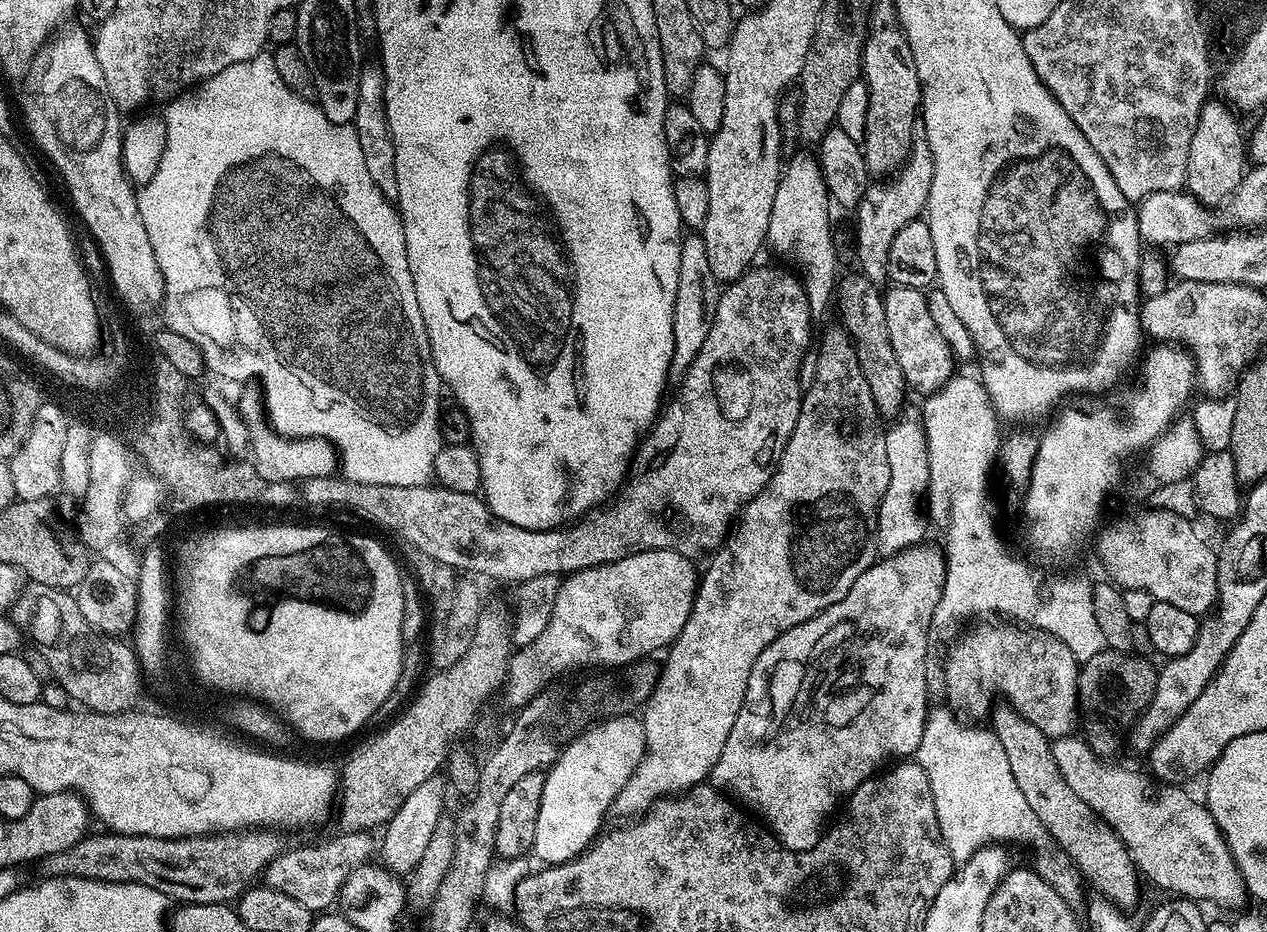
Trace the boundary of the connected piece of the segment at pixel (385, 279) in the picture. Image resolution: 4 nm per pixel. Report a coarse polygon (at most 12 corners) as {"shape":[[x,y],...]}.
{"shape":[[267,51],[139,189],[163,322],[344,479],[441,450],[404,224]]}

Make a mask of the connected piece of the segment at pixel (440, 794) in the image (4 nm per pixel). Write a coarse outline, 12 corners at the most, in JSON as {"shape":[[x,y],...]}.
{"shape":[[436,773],[383,827],[383,867],[409,875],[445,811]]}

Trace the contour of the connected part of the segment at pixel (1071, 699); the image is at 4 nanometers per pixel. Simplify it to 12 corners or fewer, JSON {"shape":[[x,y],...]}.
{"shape":[[984,623],[951,641],[947,703],[997,692],[1049,738],[1078,728],[1081,661],[1049,633]]}

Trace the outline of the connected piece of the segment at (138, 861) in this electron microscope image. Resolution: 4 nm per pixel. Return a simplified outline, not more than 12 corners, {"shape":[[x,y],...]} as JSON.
{"shape":[[101,831],[37,877],[150,886],[228,904],[282,851],[275,831],[150,838]]}

